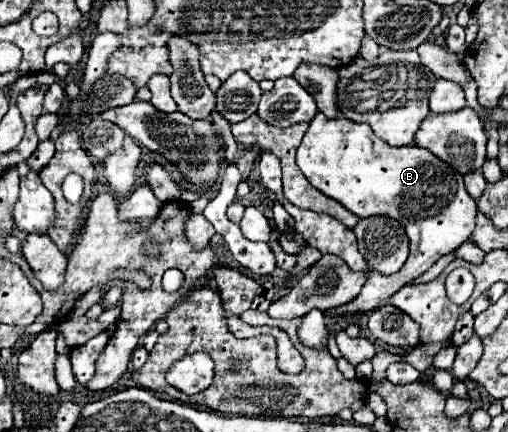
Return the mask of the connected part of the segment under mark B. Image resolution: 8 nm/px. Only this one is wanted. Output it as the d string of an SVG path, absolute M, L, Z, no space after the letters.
M317 113L297 149L297 165L313 187L339 201L359 219L371 215L391 217L403 225L409 237L409 259L401 271L389 277L371 271L359 297L349 305L335 309L339 315L377 309L383 299L417 279L439 257L465 243L475 229L477 205L465 191L461 173L423 147L387 145L365 123L353 123L343 117L329 119L323 113Z

